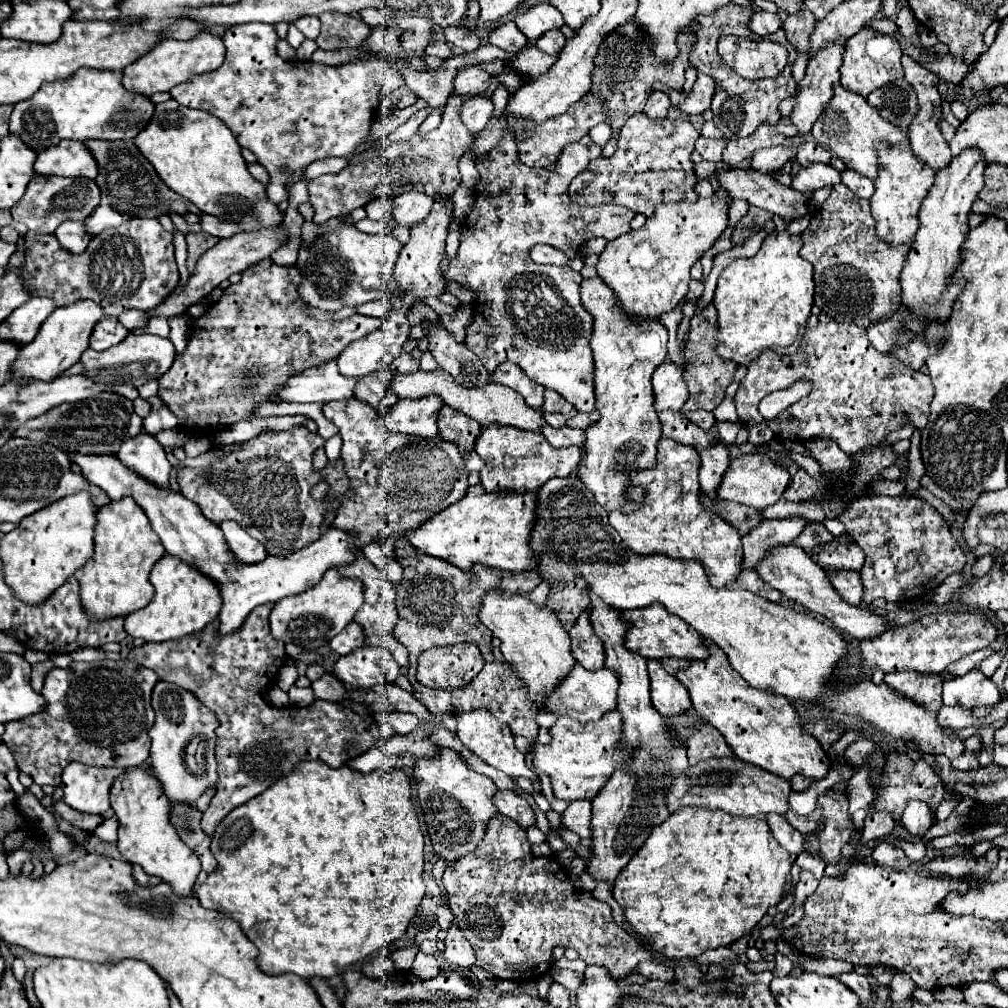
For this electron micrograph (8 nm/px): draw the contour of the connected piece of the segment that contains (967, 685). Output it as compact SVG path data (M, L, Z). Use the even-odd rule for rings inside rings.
M973 669L963 677L943 683L943 703L945 705L975 709L981 705L995 705L1001 699L1003 699L1003 693L979 669Z

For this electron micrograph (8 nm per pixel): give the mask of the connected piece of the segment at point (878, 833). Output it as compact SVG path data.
M869 813L867 819L865 819L865 829L863 829L861 843L869 843L873 839L889 837L893 827L895 827L895 821L889 813Z

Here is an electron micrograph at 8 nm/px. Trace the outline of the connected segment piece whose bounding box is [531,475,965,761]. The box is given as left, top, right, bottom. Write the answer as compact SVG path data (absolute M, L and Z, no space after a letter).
M571 475L565 479L549 479L539 491L537 491L537 521L531 533L531 549L541 557L539 559L539 573L543 581L549 585L553 581L573 581L573 579L585 579L589 581L589 587L593 593L597 593L607 605L619 609L619 611L631 611L641 609L651 603L661 603L665 609L673 615L679 615L685 623L689 623L697 633L701 633L705 639L719 645L727 657L733 669L749 681L755 689L767 691L771 695L787 697L793 703L815 703L823 705L829 711L837 711L849 717L855 717L863 723L871 723L873 727L881 729L883 733L891 735L893 739L901 741L907 747L907 753L917 761L923 755L945 755L947 759L957 759L965 751L965 739L961 739L957 733L947 735L943 727L937 723L937 713L925 711L923 705L917 705L903 693L895 693L895 689L881 685L875 685L871 679L861 679L853 685L845 687L833 687L831 679L841 659L849 653L847 641L843 635L831 627L827 627L823 621L817 621L815 617L809 617L801 611L795 611L787 605L777 605L771 601L765 601L763 597L757 597L749 591L739 589L715 589L707 581L705 569L697 561L689 559L671 559L667 555L649 555L639 557L635 555L619 537L619 533L609 525L607 511L597 505L593 499L593 493L581 485L581 481Z

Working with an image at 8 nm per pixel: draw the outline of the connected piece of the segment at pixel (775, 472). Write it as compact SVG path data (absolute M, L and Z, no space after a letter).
M761 453L739 455L739 457L731 459L731 463L717 487L717 497L723 501L733 501L733 503L741 503L747 507L755 507L757 511L763 511L765 507L779 501L781 493L789 485L789 479L791 479L789 471L783 469L781 465L777 465L775 461L771 461L769 455L761 455Z

